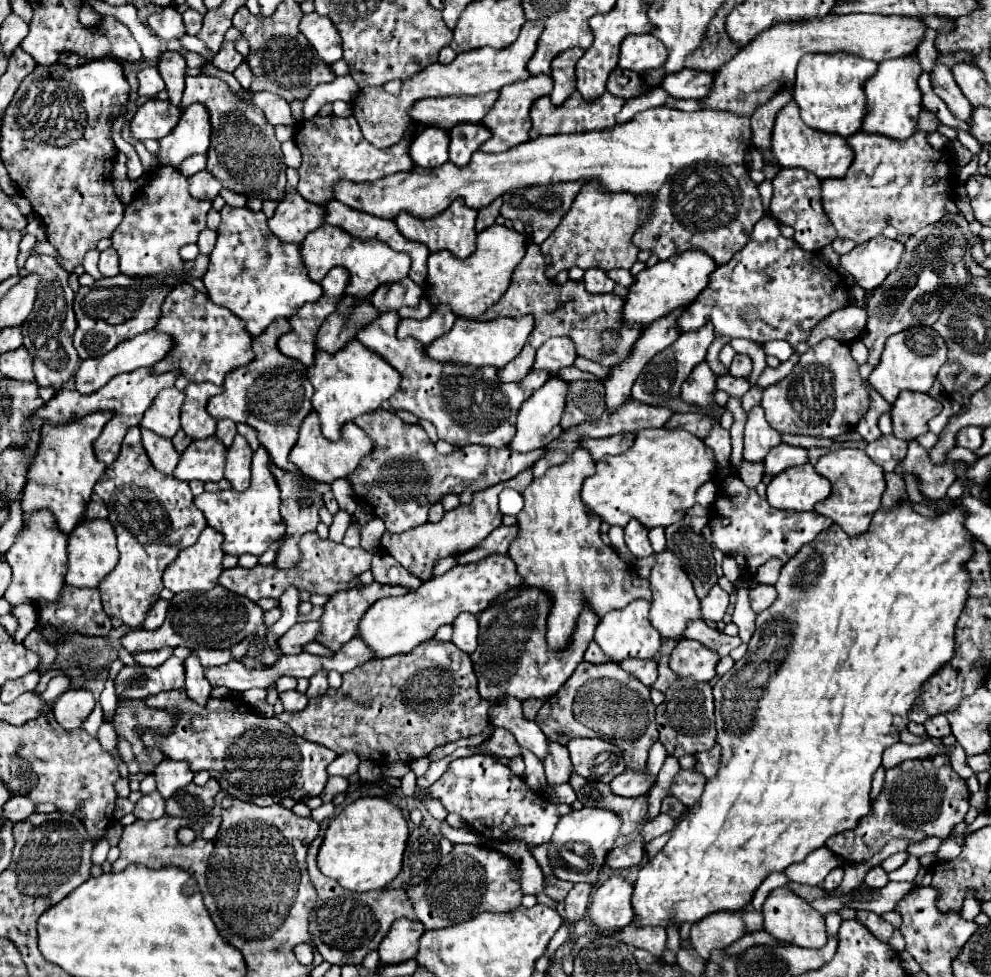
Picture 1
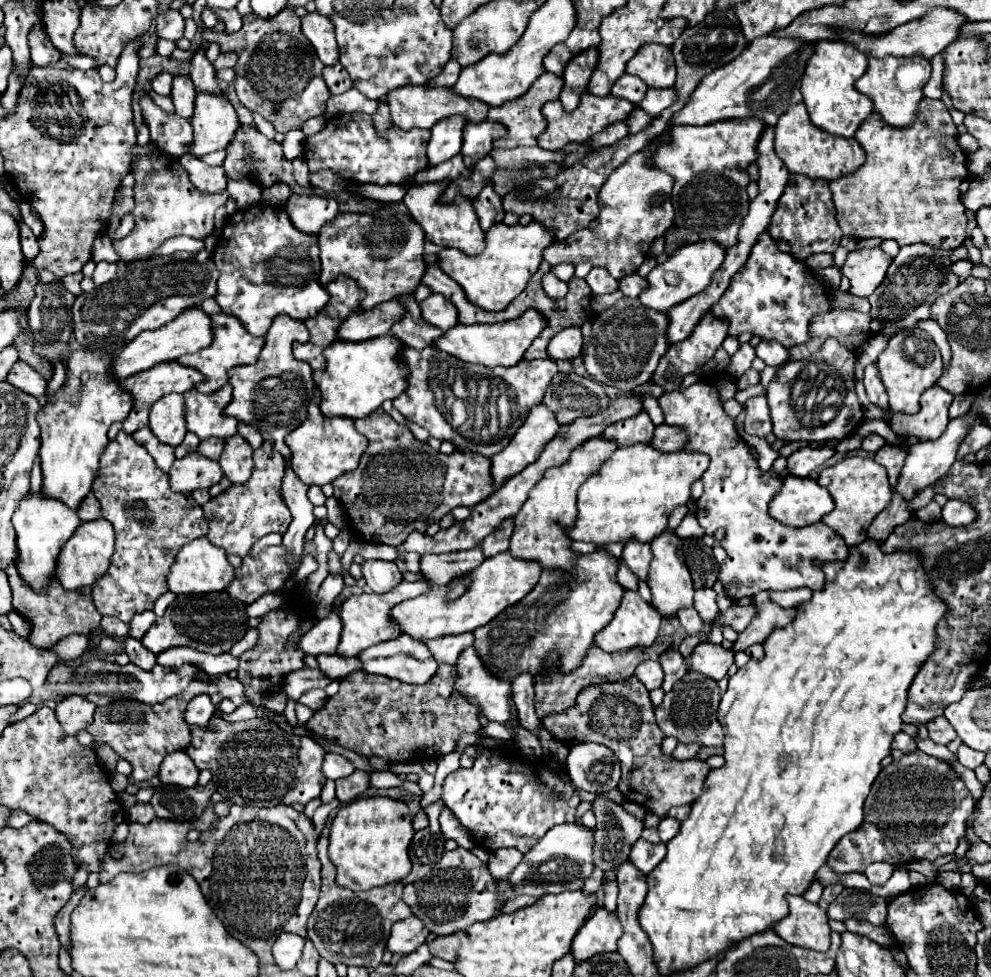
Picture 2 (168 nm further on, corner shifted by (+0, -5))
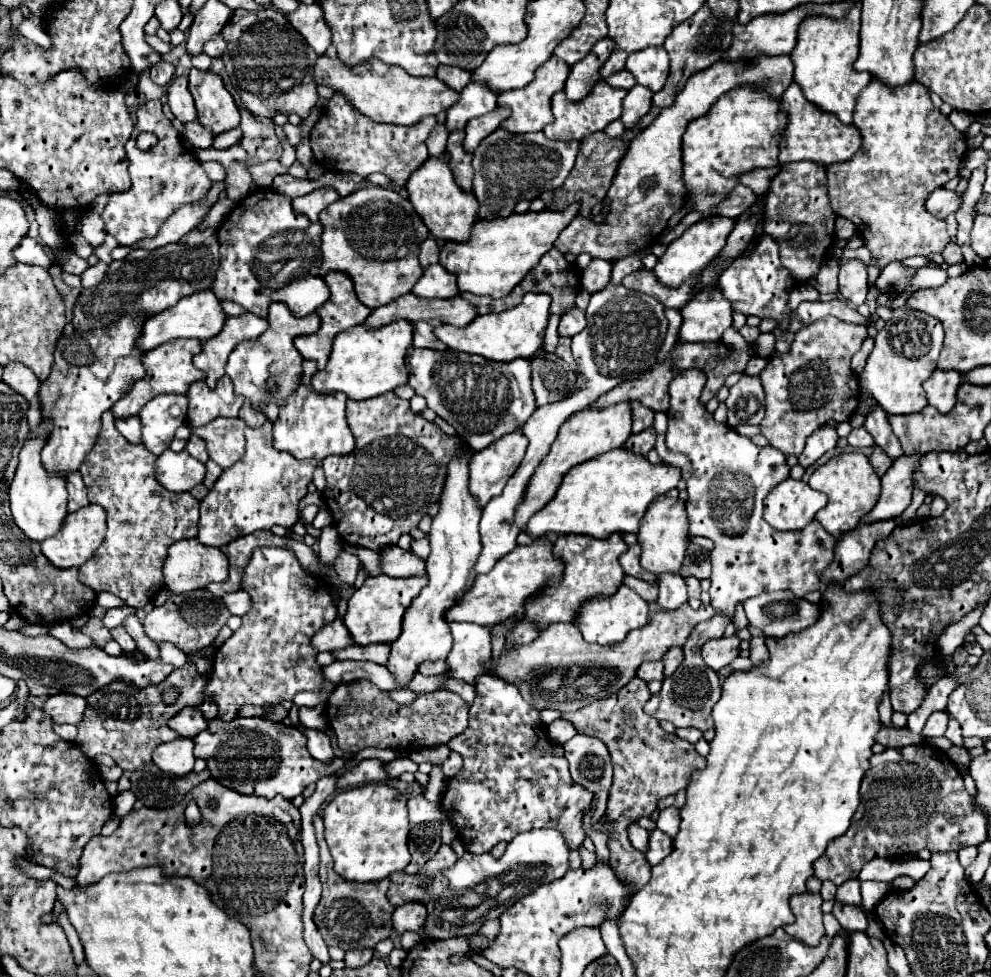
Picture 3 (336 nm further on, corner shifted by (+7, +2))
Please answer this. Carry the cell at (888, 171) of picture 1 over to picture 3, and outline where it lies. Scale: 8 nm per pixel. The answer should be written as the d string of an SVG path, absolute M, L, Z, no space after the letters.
M872 80L868 88L864 88L858 96L854 126L860 130L862 136L860 152L848 162L826 168L828 198L832 210L838 216L854 222L856 230L864 238L864 244L878 258L880 266L892 260L942 252L950 242L950 236L946 232L946 220L928 214L924 204L932 190L942 188L948 180L958 176L962 158L966 154L966 136L958 132L938 108L934 108L928 90L916 80L914 84L906 84L906 88L898 88L898 92L886 92L886 88L878 84L878 80Z

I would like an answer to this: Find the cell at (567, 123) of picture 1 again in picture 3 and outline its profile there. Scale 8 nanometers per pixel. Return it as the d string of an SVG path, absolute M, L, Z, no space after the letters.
M598 82L590 94L584 100L570 102L566 100L564 92L558 92L552 96L552 112L554 112L554 122L544 126L544 134L552 140L582 140L584 136L604 130L612 120L620 118L622 114L622 100L626 96L626 90L612 88L606 82Z

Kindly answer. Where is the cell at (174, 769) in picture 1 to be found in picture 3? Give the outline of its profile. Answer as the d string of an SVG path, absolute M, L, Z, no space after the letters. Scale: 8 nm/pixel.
M178 738L174 742L160 744L154 750L152 760L164 772L170 772L176 776L186 776L192 772L194 760L196 760L192 754L192 748L194 748L194 742L190 738Z

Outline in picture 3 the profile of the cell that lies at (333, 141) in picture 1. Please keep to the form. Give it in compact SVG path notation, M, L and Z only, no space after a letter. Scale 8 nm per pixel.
M334 94L330 104L324 108L320 120L314 124L310 132L310 146L314 152L314 160L330 172L354 172L360 176L368 176L372 172L382 172L392 178L396 184L406 184L410 174L424 164L428 158L426 138L436 126L434 116L426 116L422 124L414 124L410 128L394 126L394 124L378 124L364 114L360 114L346 96Z

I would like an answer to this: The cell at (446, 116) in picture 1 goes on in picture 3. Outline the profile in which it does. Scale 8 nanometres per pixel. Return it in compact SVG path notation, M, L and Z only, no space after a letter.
M320 56L320 60L314 66L318 84L332 86L334 90L346 94L346 98L362 112L364 116L386 122L386 124L400 124L400 126L412 126L418 124L424 116L436 116L442 110L450 108L450 104L458 102L460 94L452 88L448 88L442 80L436 76L410 76L406 70L398 66L384 64L380 60L368 60L354 68L342 64L340 60L330 60Z

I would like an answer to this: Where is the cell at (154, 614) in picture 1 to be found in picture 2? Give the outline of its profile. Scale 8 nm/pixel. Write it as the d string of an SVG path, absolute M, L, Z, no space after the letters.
M143 611L143 613L135 615L129 623L129 635L135 637L135 639L141 639L147 633L147 629L155 623L155 619L157 617L155 617L153 611Z

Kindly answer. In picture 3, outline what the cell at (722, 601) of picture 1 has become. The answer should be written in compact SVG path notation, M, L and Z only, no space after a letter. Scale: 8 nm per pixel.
M686 578L686 586L688 586L688 604L692 610L700 608L700 580L698 578Z

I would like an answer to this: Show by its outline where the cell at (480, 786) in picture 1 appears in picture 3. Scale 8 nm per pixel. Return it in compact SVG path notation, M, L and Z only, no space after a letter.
M482 676L482 684L478 684L476 690L482 696L476 698L470 706L468 728L460 736L452 738L448 744L450 750L462 754L464 766L456 776L448 780L442 798L442 810L446 818L458 828L458 834L466 850L490 852L490 848L498 842L510 842L516 834L528 832L532 828L554 828L566 836L566 842L572 850L578 850L584 842L582 816L590 808L592 792L586 792L586 788L578 788L578 784L570 780L562 746L548 742L538 712L532 706L528 706L528 702L520 696L518 688L500 678Z

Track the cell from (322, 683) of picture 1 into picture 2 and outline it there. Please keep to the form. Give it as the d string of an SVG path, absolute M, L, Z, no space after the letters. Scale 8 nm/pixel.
M319 655L319 669L331 679L343 679L345 675L361 669L361 659L341 657L341 655Z

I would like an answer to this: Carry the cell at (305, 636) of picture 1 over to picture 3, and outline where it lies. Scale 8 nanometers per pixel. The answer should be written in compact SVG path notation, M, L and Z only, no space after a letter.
M336 616L332 622L324 624L314 636L312 636L312 648L316 652L324 652L324 650L340 650L346 648L350 644L350 634L346 632L346 628L342 628L342 620Z

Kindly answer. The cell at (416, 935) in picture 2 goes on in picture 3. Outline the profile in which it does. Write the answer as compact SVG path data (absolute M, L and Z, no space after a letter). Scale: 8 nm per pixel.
M420 902L398 906L392 914L392 928L396 934L422 932L424 922L426 922L426 908Z

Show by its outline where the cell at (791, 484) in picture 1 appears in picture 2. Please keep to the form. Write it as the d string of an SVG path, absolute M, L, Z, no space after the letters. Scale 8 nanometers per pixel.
M789 475L783 479L781 491L769 503L769 513L773 519L789 527L805 527L821 521L833 507L829 491L817 485L815 479Z

